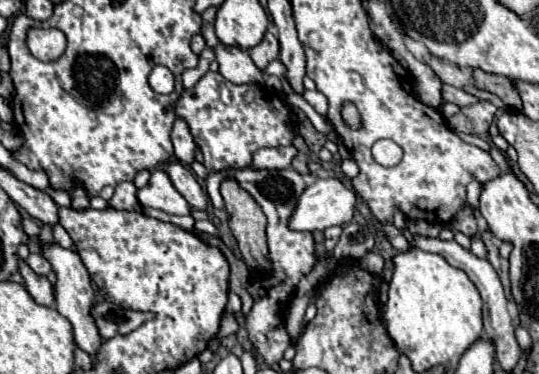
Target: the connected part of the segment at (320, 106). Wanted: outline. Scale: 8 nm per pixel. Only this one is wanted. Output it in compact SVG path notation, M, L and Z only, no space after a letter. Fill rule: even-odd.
M303 89L301 97L319 113L319 115L325 115L327 113L327 97L319 91L309 91L309 89Z

